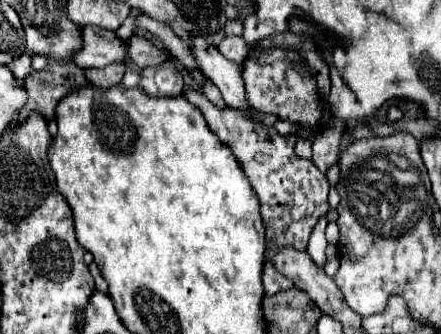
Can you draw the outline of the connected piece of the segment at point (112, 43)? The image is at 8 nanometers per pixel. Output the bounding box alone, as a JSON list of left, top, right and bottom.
[71,26,127,68]

